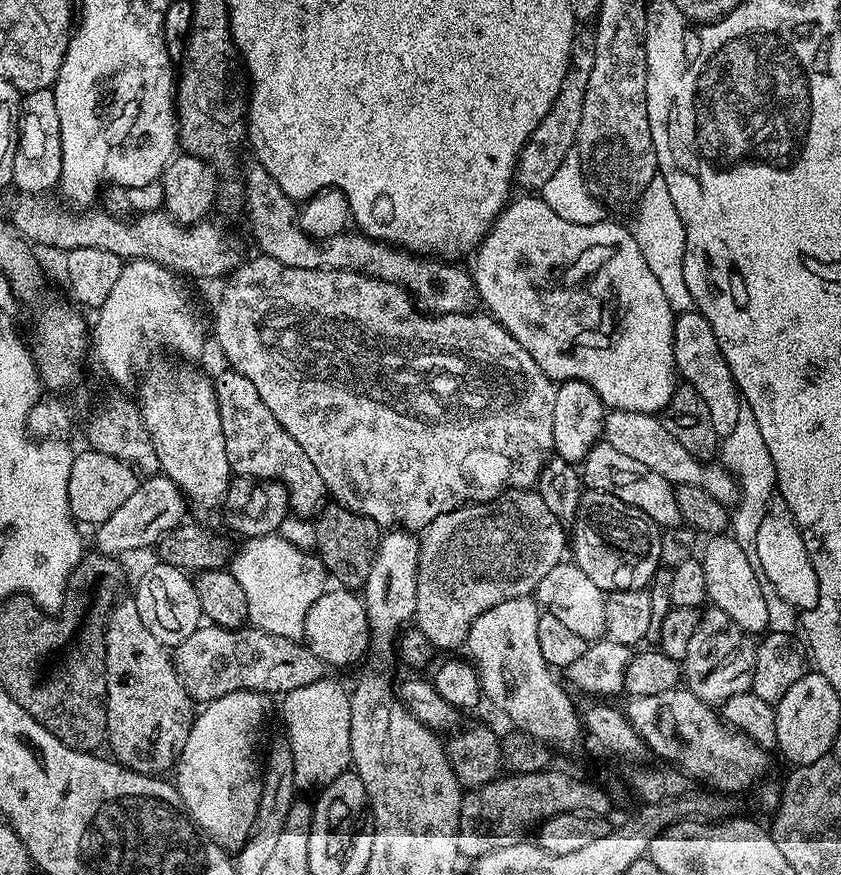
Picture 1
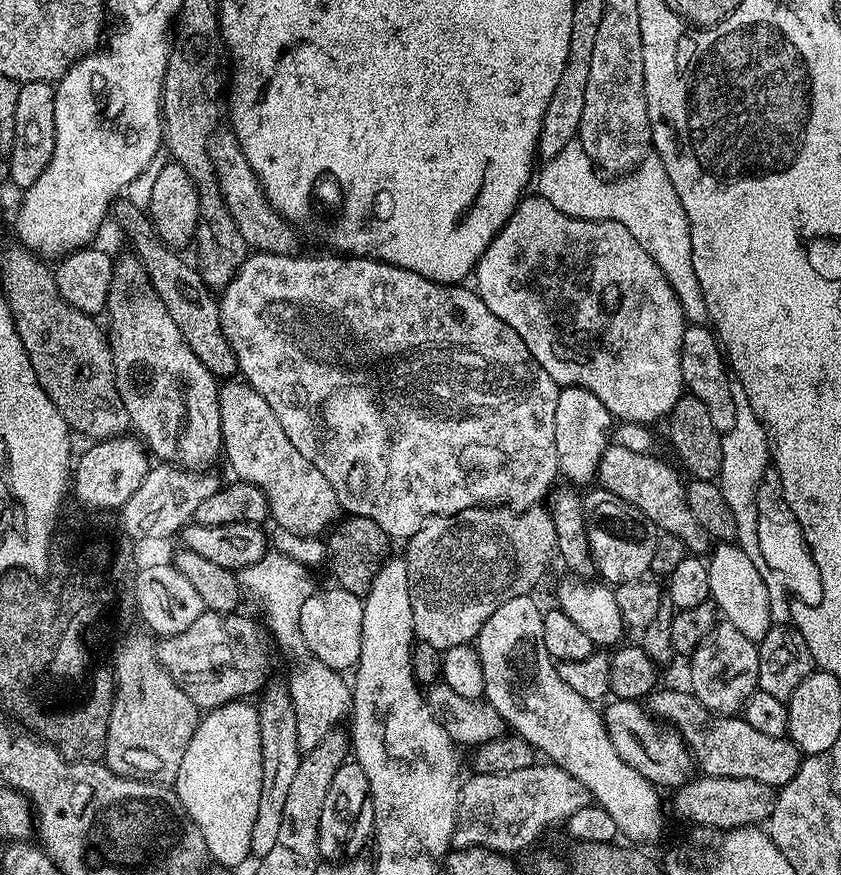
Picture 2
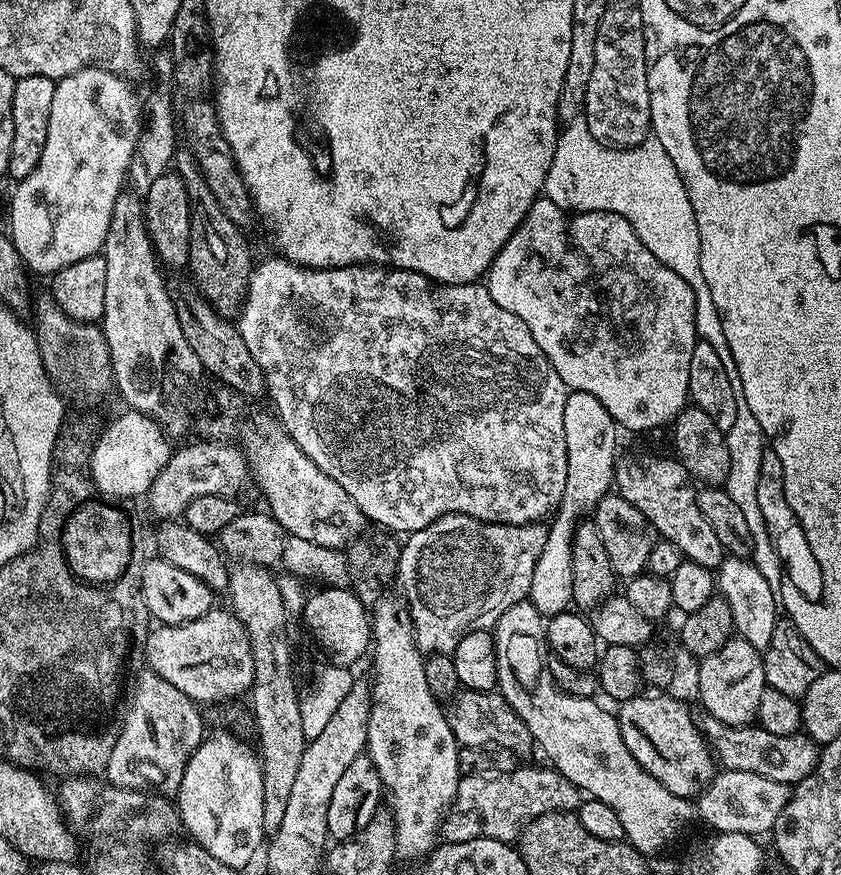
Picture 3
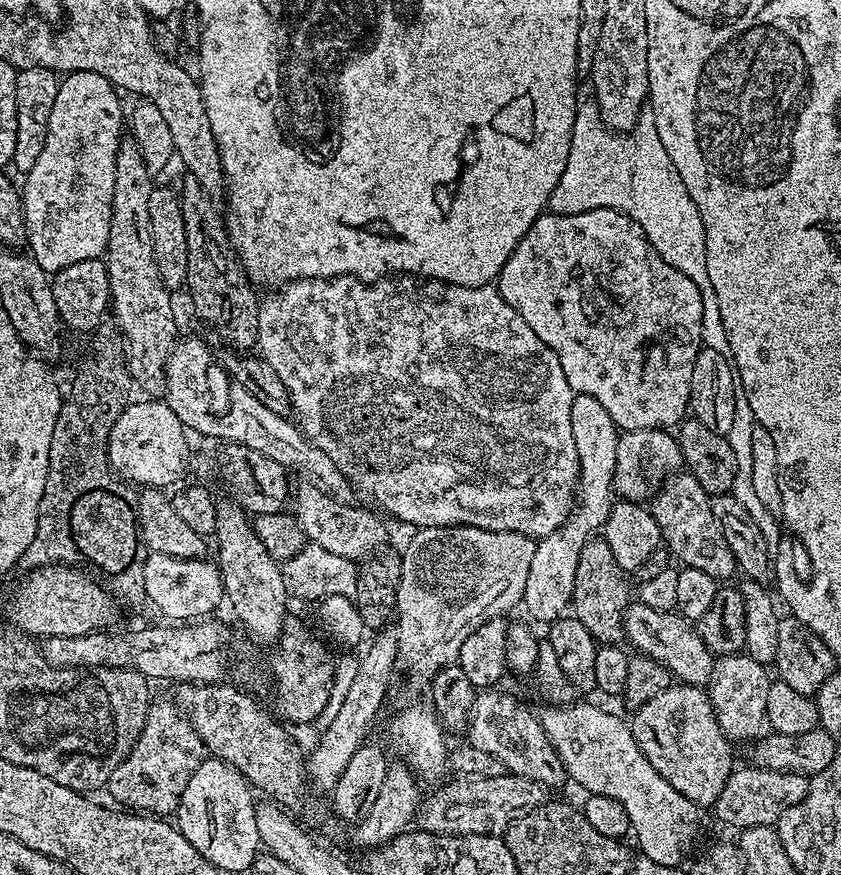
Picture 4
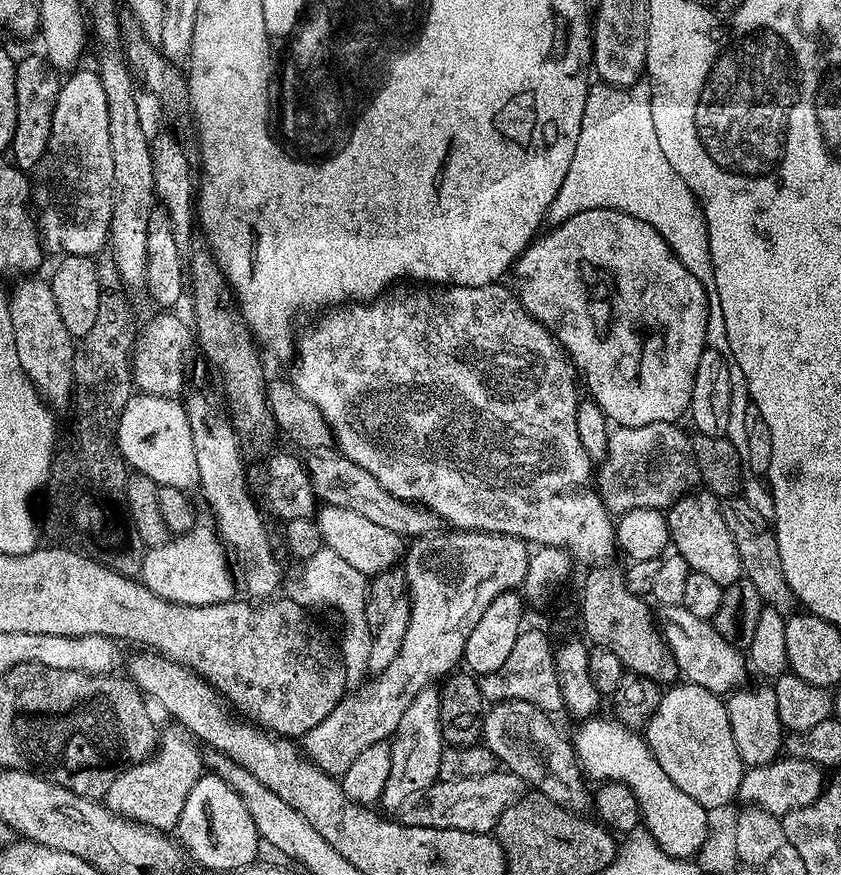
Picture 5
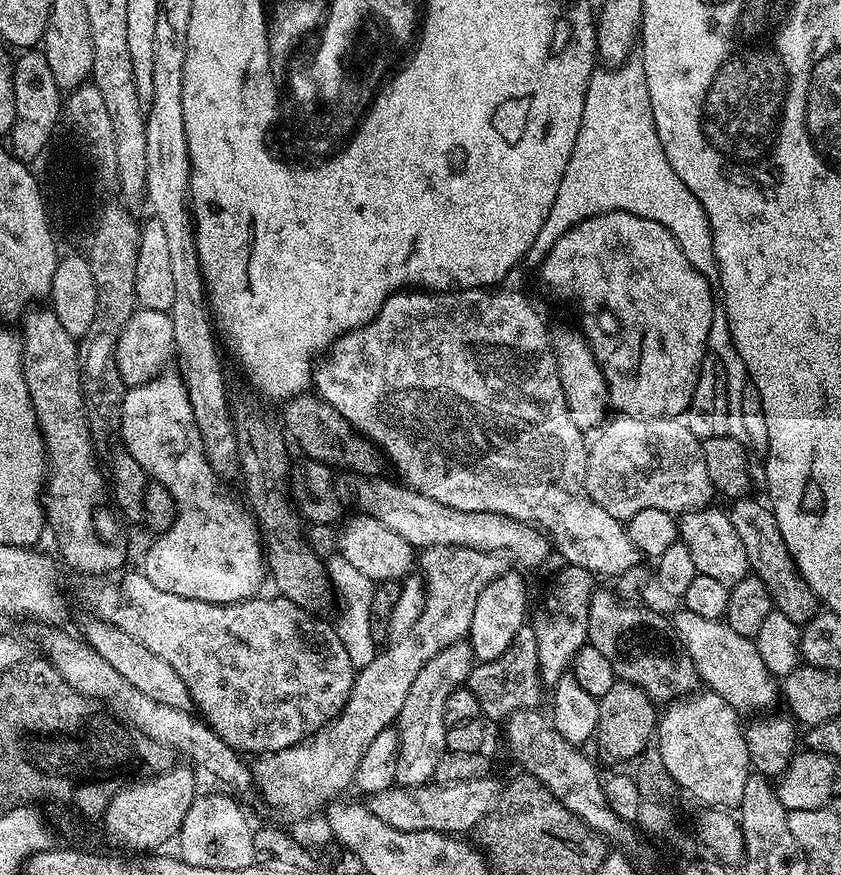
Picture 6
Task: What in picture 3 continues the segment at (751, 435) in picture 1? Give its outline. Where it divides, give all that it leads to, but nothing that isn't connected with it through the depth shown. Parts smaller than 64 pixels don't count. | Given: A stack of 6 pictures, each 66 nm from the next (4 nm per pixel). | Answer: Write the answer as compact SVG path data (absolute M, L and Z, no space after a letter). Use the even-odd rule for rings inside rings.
M740 403L738 414L734 418L734 426L730 426L726 435L730 450L730 474L726 490L730 498L734 498L734 506L742 510L742 518L746 518L747 535L750 537L750 559L754 566L758 566L762 578L766 578L770 590L774 590L777 594L783 593L783 588L786 588L784 566L780 563L775 546L772 545L766 518L762 518L762 510L758 506L758 471L762 467L762 454L766 450L766 441L762 426L758 426L758 418L750 414L750 406Z

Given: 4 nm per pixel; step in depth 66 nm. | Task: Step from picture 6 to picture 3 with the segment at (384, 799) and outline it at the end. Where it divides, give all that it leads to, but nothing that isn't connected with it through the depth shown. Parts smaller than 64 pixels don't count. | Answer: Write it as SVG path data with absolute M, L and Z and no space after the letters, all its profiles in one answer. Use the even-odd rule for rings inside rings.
M517 766L502 778L461 779L452 805L444 814L442 836L447 843L466 842L479 836L512 844L521 830L534 818L547 812L576 812L582 803L582 793L555 768L524 768Z

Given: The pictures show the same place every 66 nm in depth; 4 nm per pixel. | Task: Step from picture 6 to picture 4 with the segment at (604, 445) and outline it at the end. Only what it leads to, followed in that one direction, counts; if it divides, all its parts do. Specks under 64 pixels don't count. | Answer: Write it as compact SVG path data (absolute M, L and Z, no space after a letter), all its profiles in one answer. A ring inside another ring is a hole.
M663 428L621 431L617 442L617 465L614 466L612 492L620 500L651 501L665 480L681 471L683 464L684 456L680 453L680 443L671 431Z

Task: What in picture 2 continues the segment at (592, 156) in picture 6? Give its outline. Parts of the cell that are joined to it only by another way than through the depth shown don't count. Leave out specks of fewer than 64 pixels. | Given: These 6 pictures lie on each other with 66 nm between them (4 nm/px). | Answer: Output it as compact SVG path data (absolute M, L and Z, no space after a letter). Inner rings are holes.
M574 139L566 146L562 146L562 154L547 161L543 167L541 172L539 169L534 180L534 188L539 196L546 198L550 206L562 210L562 214L567 216L573 216L579 220L613 220L626 226L630 234L634 234L638 246L642 246L642 250L646 250L646 254L650 254L650 258L658 262L658 270L662 270L662 274L666 274L666 278L674 286L685 317L698 324L709 323L706 298L702 294L702 286L698 284L698 274L694 274L692 247L690 246L690 222L678 198L678 190L674 190L674 182L670 182L670 174L666 174L666 166L659 156L650 154L641 164L632 169L630 174L621 175L619 178L608 178L612 180L603 180L600 177L603 175L598 171L594 161L589 158L584 145L579 139Z

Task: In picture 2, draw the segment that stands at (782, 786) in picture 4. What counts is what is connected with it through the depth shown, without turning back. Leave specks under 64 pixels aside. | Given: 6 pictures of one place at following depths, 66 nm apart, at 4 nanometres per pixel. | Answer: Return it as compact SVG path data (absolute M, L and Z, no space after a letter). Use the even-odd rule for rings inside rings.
M700 774L675 789L671 796L672 812L678 819L693 820L691 823L696 826L727 830L767 821L772 813L774 790L762 782L754 782L754 778L718 778Z

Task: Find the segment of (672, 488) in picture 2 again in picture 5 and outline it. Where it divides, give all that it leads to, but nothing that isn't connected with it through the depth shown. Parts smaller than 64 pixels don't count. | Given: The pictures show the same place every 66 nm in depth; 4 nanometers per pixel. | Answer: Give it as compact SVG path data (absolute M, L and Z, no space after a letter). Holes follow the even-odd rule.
M693 490L686 496L680 496L672 507L667 509L668 534L671 547L682 558L686 558L689 569L698 574L706 574L714 582L718 582L721 588L726 589L741 579L744 575L742 570L742 558L738 558L738 546L734 546L734 534L730 534L730 526L726 526L724 509L721 501L714 493L707 490Z

